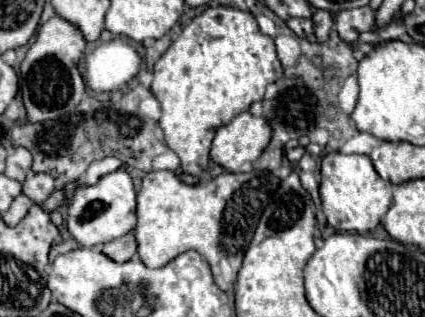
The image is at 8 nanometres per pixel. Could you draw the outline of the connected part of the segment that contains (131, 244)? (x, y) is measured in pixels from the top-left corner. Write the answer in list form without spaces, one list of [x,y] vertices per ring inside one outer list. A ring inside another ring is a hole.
[[[126,234],[126,236],[120,236],[108,244],[102,246],[102,252],[114,260],[114,262],[128,262],[134,258],[136,254],[136,240],[134,240],[134,234]]]

